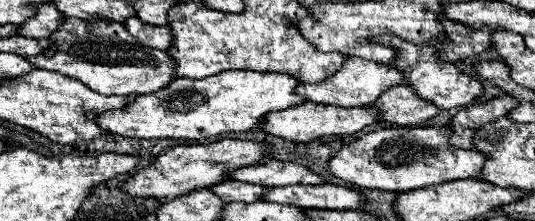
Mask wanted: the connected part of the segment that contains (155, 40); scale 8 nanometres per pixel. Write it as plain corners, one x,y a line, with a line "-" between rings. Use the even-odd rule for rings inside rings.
131,17
125,21
127,31
143,45
153,47
153,49
167,49
171,45
171,29
169,27
159,27
159,25
149,25
143,23
139,17

